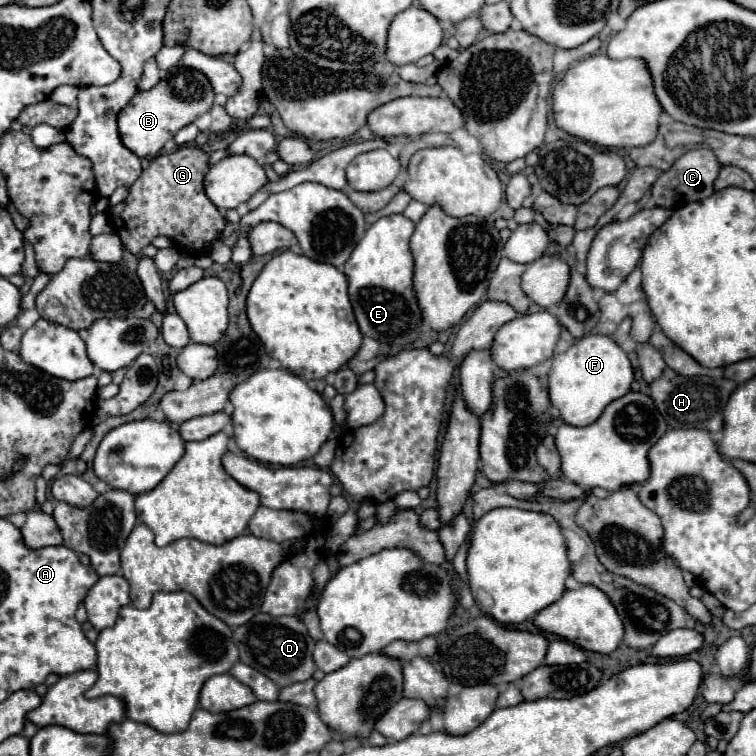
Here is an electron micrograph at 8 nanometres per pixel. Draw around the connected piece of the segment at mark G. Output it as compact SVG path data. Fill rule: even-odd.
M198 146L160 154L128 188L126 200L108 208L114 232L120 236L128 252L140 256L156 236L168 236L178 250L194 250L196 254L206 254L212 248L218 240L216 234L224 230L226 220L204 194L204 176L208 172L206 162L208 154Z

